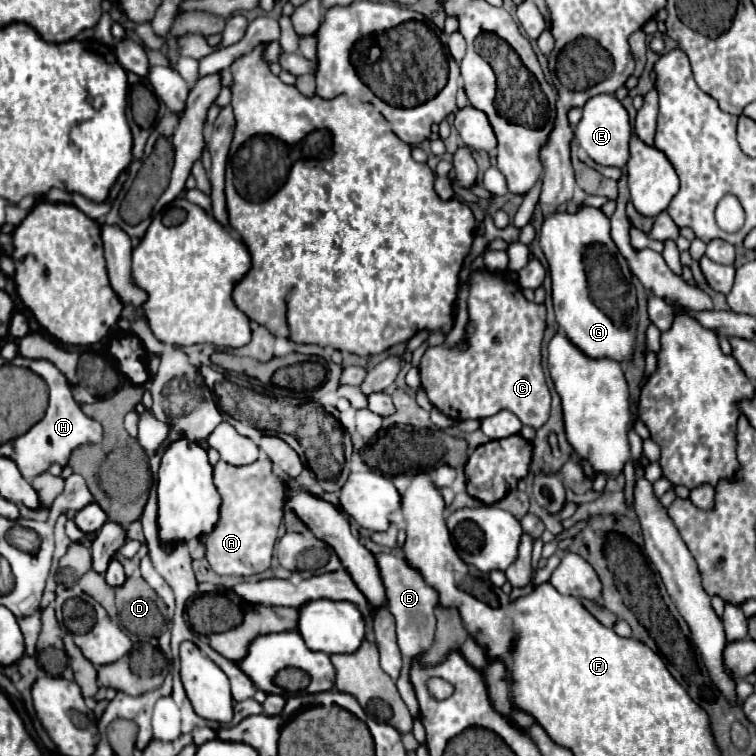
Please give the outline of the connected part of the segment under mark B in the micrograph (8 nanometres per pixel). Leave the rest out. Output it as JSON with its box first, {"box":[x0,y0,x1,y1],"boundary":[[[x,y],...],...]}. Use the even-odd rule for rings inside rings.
{"box":[377,552,439,719],"boundary":[[[385,552],[385,554],[377,556],[377,564],[379,564],[379,570],[381,570],[383,584],[387,588],[387,608],[391,610],[391,614],[395,616],[395,622],[397,622],[397,644],[401,648],[403,664],[396,686],[410,714],[416,719],[419,716],[419,705],[409,680],[409,669],[413,658],[425,654],[433,646],[435,622],[437,622],[435,614],[433,614],[433,608],[437,606],[439,596],[431,586],[427,586],[423,582],[421,574],[417,570],[413,570],[403,558]]]}

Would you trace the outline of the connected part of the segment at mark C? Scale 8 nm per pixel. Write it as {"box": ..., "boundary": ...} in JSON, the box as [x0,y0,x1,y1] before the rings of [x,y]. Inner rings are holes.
{"box":[419,270,551,428],"boundary":[[[475,270],[469,284],[467,348],[461,350],[459,344],[451,348],[431,346],[419,364],[421,384],[431,404],[453,420],[483,420],[499,410],[509,410],[523,424],[541,428],[551,408],[551,394],[541,368],[545,304],[529,302],[507,272]]]}

